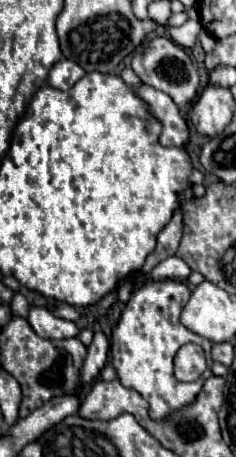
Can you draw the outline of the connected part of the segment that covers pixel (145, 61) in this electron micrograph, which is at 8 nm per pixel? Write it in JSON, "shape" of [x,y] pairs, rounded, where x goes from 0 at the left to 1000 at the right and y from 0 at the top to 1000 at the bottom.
{"shape":[[[648,81],[614,98],[614,107],[581,125],[564,125],[555,147],[614,186],[640,186],[640,190],[708,204],[758,234],[826,221],[826,212],[835,212],[835,190],[843,190],[835,147],[809,138],[784,107],[767,107],[758,98],[742,98],[733,90],[716,90],[699,81]]]}

